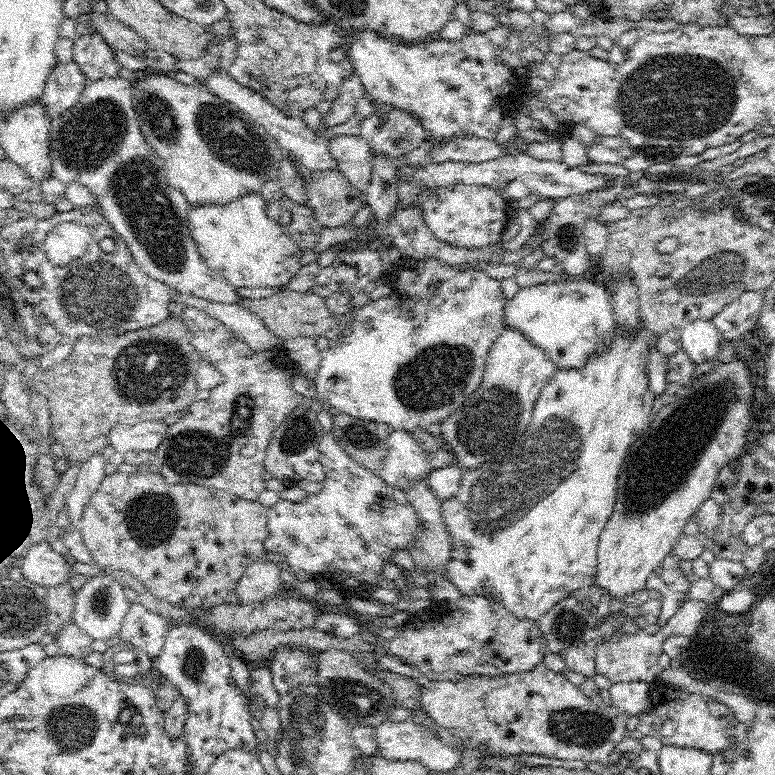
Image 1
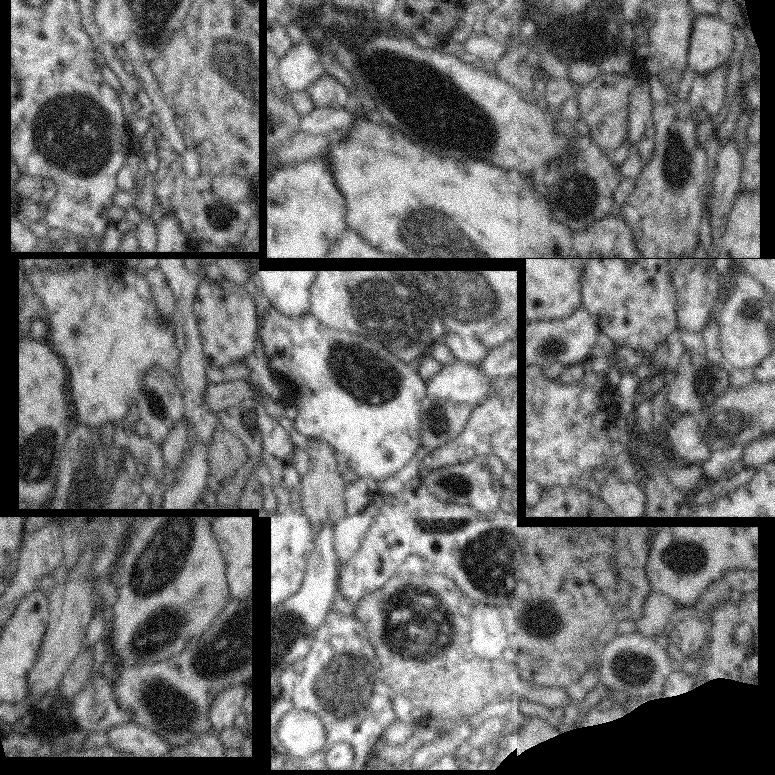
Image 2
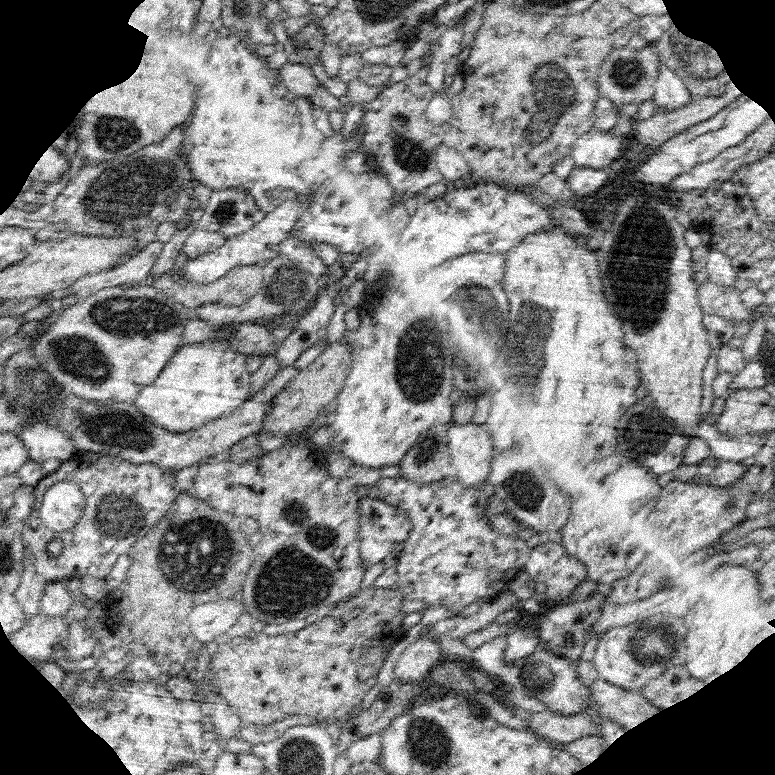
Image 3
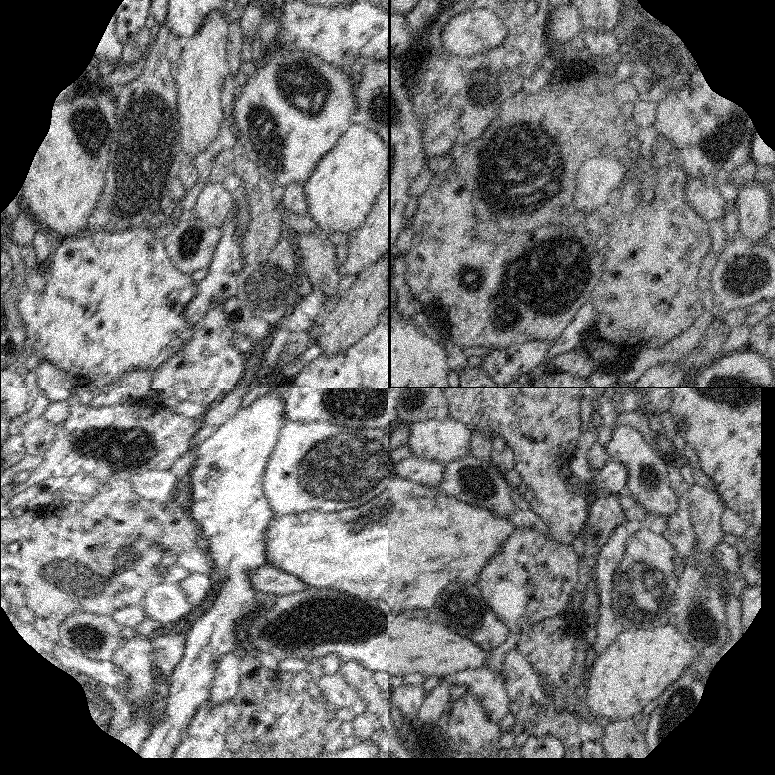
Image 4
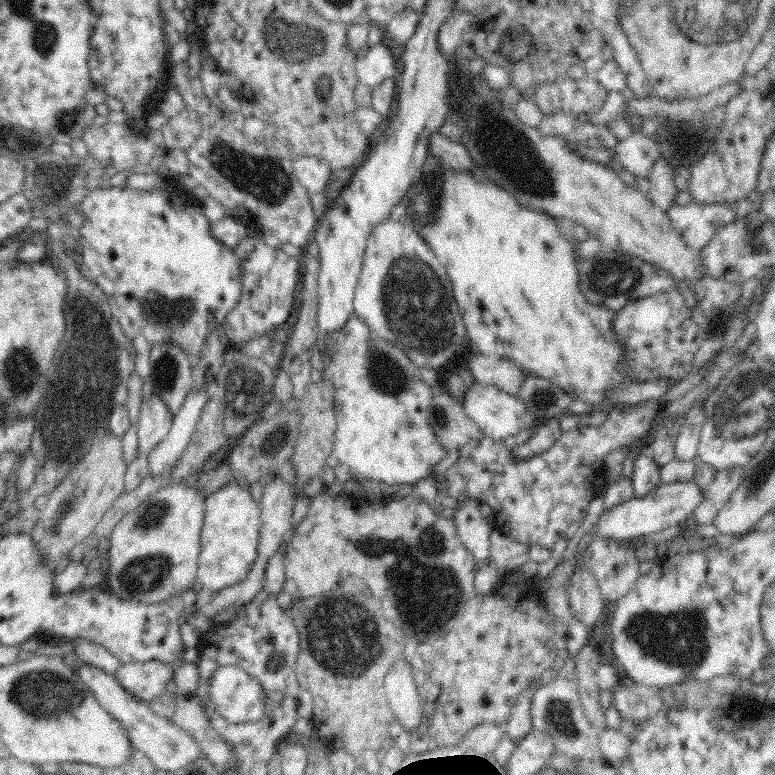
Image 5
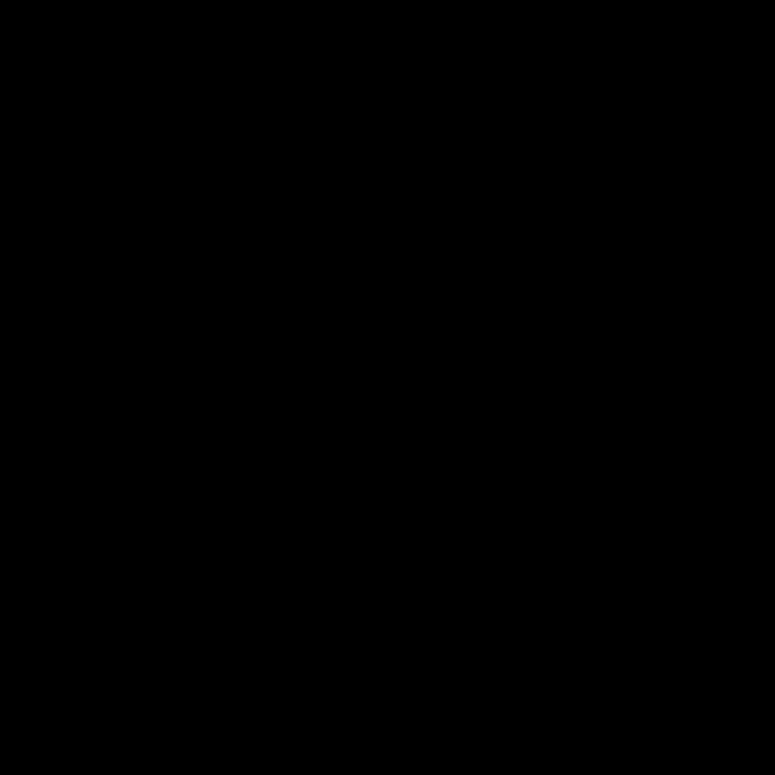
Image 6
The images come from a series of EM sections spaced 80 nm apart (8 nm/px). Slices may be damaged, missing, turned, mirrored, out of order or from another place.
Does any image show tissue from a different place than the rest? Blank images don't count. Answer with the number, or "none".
none

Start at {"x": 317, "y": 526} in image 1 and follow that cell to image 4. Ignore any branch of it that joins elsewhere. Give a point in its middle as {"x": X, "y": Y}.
{"x": 533, "y": 406}

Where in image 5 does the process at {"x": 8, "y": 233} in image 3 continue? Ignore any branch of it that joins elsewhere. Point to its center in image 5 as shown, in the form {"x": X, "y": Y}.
{"x": 13, "y": 607}

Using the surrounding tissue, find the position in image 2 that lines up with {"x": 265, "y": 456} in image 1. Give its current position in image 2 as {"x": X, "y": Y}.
{"x": 476, "y": 507}

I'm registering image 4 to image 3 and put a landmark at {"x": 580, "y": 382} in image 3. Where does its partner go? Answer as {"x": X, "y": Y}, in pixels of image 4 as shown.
{"x": 404, "y": 560}

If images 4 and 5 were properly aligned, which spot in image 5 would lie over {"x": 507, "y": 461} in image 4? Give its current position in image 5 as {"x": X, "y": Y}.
{"x": 557, "y": 432}

